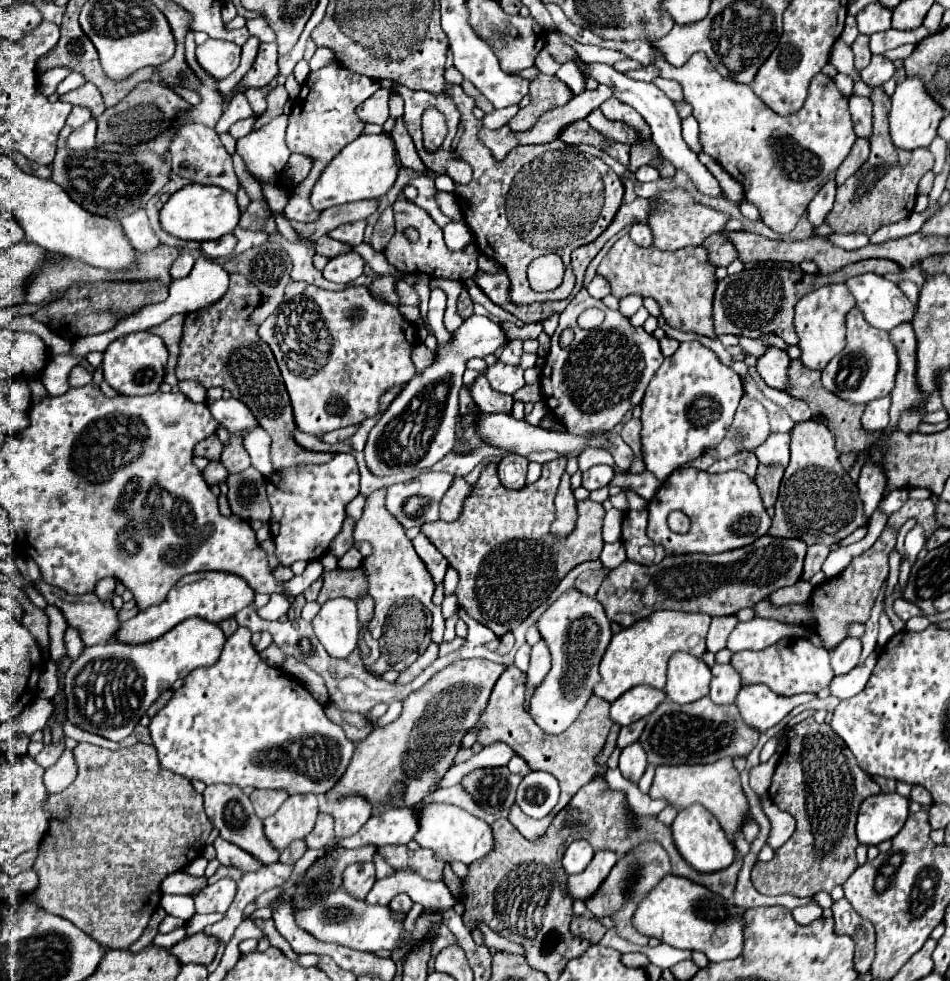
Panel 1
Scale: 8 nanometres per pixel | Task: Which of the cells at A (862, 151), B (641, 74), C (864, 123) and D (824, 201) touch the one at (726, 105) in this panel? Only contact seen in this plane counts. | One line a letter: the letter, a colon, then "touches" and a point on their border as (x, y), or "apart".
A: touches (844, 158)
B: touches (656, 67)
C: touches (851, 119)
D: touches (816, 193)

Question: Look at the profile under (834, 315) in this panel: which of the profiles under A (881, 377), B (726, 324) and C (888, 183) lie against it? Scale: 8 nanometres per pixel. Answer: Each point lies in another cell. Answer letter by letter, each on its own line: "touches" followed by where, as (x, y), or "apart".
A: touches (845, 339)
B: touches (803, 297)
C: apart

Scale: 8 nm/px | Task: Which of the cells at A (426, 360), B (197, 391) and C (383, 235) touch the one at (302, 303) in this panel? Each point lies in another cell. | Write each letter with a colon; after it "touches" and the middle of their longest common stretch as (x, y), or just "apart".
A: touches (412, 358)
B: apart
C: apart

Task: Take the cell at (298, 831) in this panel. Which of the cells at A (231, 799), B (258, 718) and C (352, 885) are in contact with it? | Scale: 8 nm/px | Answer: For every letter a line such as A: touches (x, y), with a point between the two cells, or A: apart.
A: touches (268, 840)
B: touches (303, 793)
C: apart

